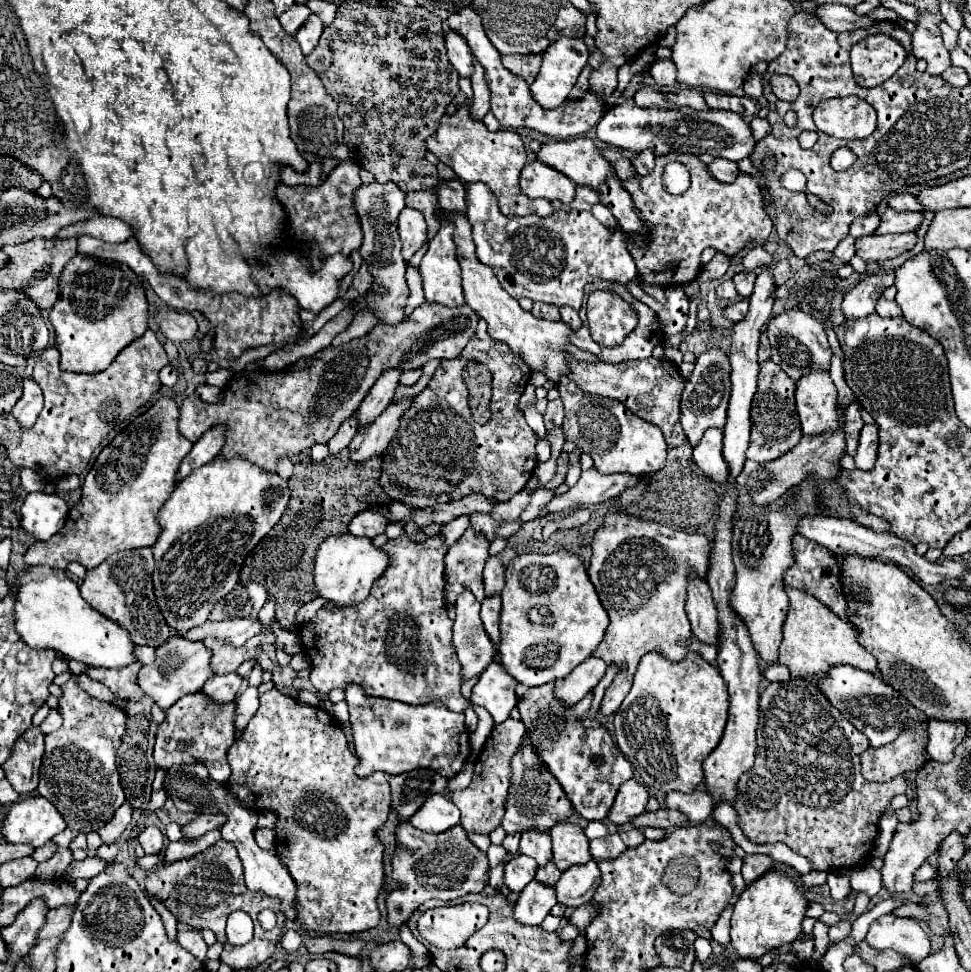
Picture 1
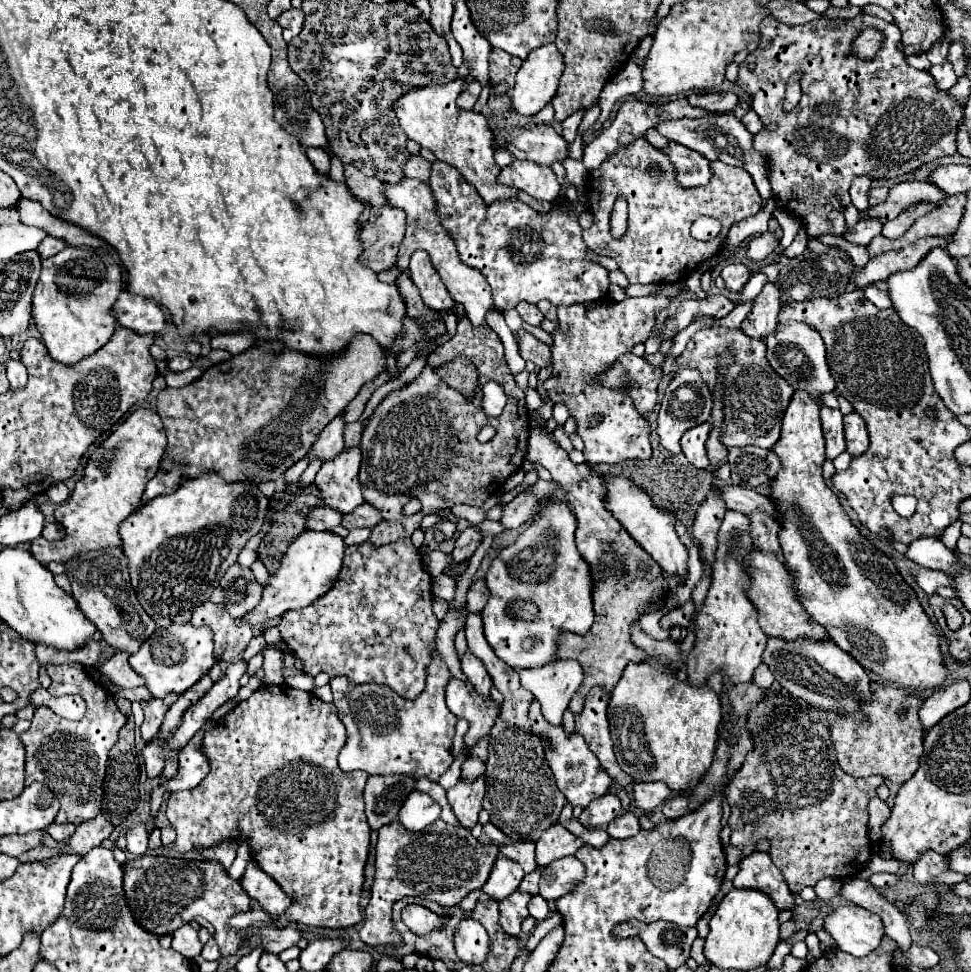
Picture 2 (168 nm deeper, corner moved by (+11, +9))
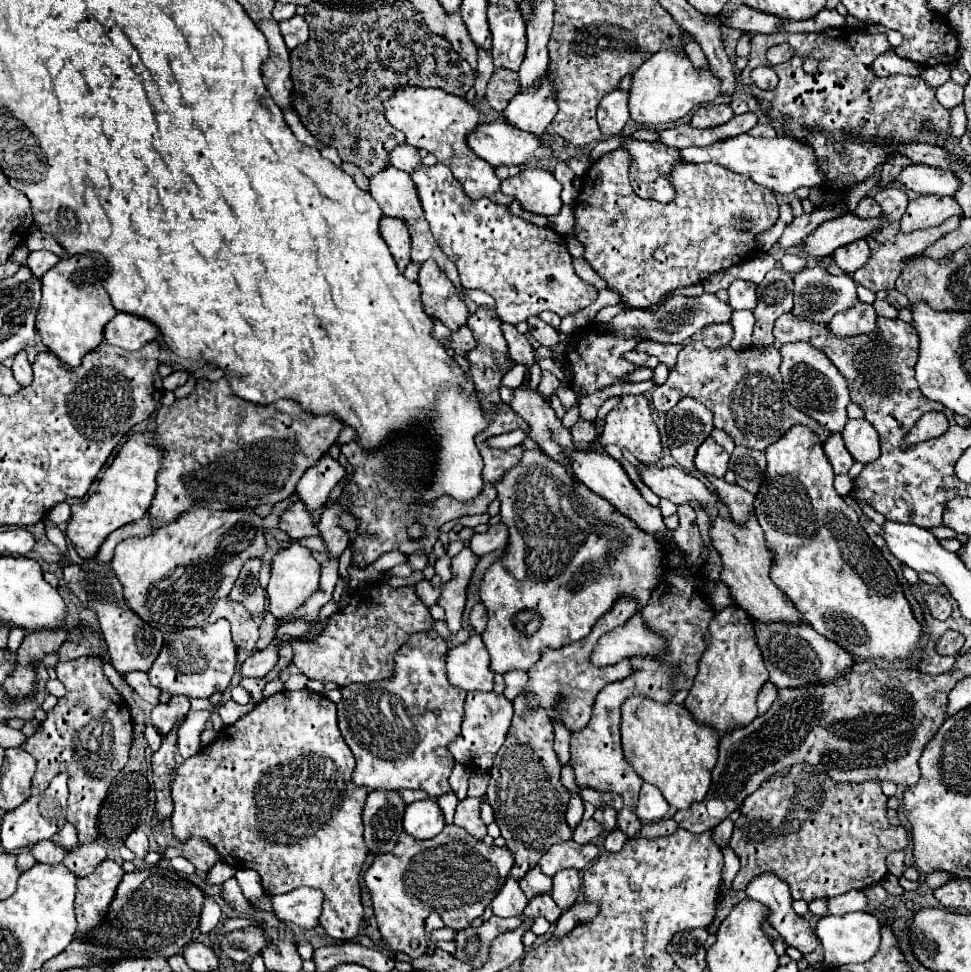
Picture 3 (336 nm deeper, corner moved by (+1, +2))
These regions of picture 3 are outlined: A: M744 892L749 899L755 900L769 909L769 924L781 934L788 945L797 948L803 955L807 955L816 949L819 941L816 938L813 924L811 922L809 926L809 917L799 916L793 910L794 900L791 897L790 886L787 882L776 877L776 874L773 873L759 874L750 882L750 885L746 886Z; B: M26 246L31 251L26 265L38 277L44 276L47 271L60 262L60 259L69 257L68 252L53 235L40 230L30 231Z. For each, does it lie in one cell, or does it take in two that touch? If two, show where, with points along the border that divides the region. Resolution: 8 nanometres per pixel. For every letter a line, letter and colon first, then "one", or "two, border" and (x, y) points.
A: one
B: two, border (31, 252), (33, 250), (46, 249), (52, 251), (60, 258)

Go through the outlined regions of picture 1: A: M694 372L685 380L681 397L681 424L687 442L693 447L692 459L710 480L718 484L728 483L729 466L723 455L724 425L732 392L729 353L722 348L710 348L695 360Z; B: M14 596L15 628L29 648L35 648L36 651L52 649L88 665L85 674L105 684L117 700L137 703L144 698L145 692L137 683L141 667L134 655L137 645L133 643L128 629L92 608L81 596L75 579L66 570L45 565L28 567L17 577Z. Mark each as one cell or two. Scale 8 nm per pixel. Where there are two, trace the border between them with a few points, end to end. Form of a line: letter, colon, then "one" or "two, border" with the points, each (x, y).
A: two, border (722, 429), (715, 426), (710, 427), (700, 437), (695, 447)
B: two, border (138, 663), (135, 662), (123, 667), (89, 667)

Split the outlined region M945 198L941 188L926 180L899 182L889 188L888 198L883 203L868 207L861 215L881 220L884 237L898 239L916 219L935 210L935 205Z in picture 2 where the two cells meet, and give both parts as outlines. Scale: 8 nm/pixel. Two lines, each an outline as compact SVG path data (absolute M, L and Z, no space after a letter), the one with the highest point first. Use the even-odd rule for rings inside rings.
M926 180L899 182L889 188L888 198L883 203L868 207L861 215L879 219L881 224L885 224L916 203L930 202L936 205L944 202L945 198L941 188Z
M916 203L916 205L905 209L905 211L901 211L893 220L885 223L884 227L882 227L882 234L884 237L888 237L888 239L898 239L905 234L905 231L909 230L909 227L911 227L916 219L927 215L927 213L935 210L935 208L934 203Z

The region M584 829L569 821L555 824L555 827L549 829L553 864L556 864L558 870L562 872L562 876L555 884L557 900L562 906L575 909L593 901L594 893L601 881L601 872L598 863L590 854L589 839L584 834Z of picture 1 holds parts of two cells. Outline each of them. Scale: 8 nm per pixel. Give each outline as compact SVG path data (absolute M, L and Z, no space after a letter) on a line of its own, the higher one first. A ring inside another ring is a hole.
M569 821L555 824L549 829L553 864L560 872L565 872L570 866L587 864L593 859L584 829Z
M593 859L587 864L570 866L555 884L558 903L576 909L593 901L600 881L601 872Z

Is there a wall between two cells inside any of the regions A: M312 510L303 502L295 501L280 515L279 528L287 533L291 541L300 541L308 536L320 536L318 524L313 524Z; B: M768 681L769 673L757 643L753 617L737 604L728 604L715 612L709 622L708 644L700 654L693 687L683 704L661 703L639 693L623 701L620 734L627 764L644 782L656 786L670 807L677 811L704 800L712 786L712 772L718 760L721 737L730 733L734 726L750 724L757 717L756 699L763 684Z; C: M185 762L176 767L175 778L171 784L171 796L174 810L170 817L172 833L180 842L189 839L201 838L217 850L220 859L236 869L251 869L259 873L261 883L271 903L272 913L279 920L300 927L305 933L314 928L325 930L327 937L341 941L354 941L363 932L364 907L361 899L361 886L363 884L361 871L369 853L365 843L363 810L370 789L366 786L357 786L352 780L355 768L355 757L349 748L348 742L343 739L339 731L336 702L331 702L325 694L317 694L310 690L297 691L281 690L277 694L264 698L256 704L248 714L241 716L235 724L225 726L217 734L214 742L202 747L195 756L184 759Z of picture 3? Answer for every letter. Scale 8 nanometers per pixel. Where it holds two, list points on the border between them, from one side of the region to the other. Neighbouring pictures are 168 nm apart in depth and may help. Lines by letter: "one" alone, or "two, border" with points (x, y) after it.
A: one
B: two, border (683, 703), (696, 719), (714, 726), (721, 736)
C: two, border (268, 896), (299, 886), (319, 889), (323, 900), (318, 927)

